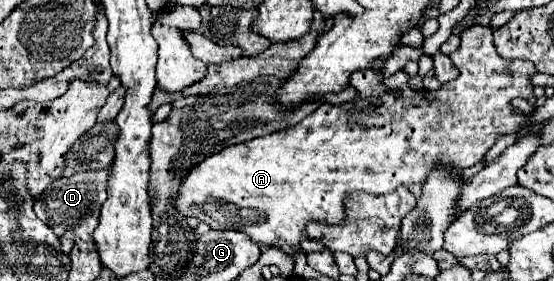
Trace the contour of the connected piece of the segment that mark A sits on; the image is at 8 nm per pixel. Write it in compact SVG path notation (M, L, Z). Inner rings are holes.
M483 25L467 27L461 33L461 45L455 53L451 53L459 77L441 85L437 91L415 91L409 87L409 77L405 77L403 71L397 71L385 79L383 87L389 87L389 91L381 93L379 97L353 99L341 105L321 103L317 111L313 111L295 127L225 147L217 155L207 157L191 169L179 189L175 207L183 215L197 217L213 229L245 231L245 235L249 235L255 243L263 247L279 247L291 259L295 259L293 249L301 249L301 237L307 235L307 223L315 221L331 227L345 223L347 195L355 191L387 195L401 185L421 187L421 183L425 183L425 175L429 175L429 167L433 167L437 161L461 169L473 167L483 159L483 155L495 145L499 137L515 133L525 125L527 115L513 107L511 101L517 97L533 105L537 101L531 83L531 77L537 73L537 69L525 59L501 59L493 43L493 33L493 27Z

